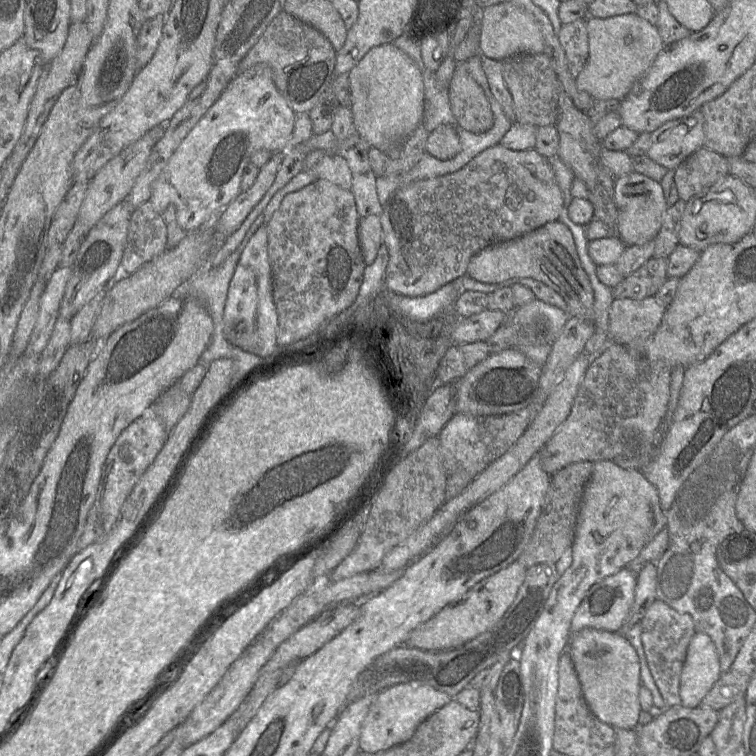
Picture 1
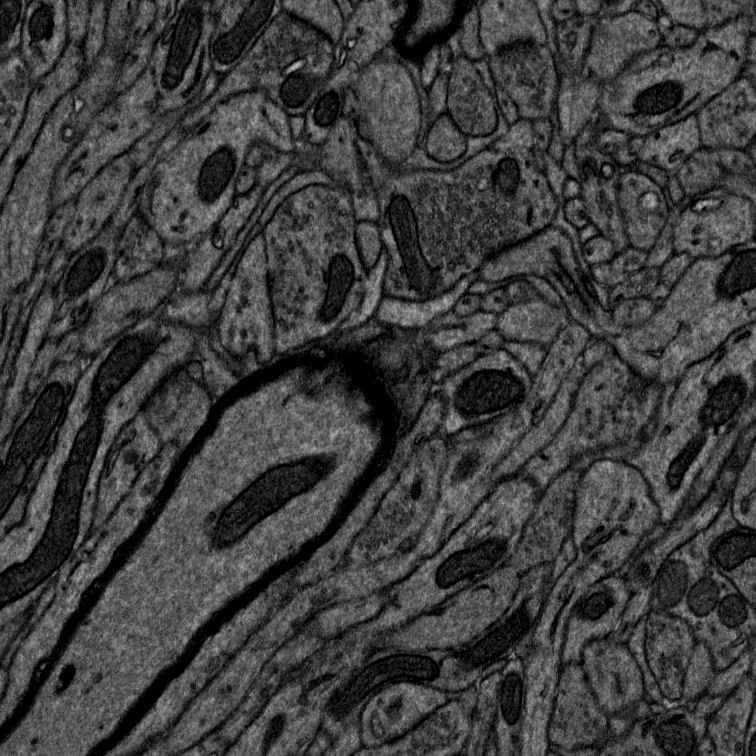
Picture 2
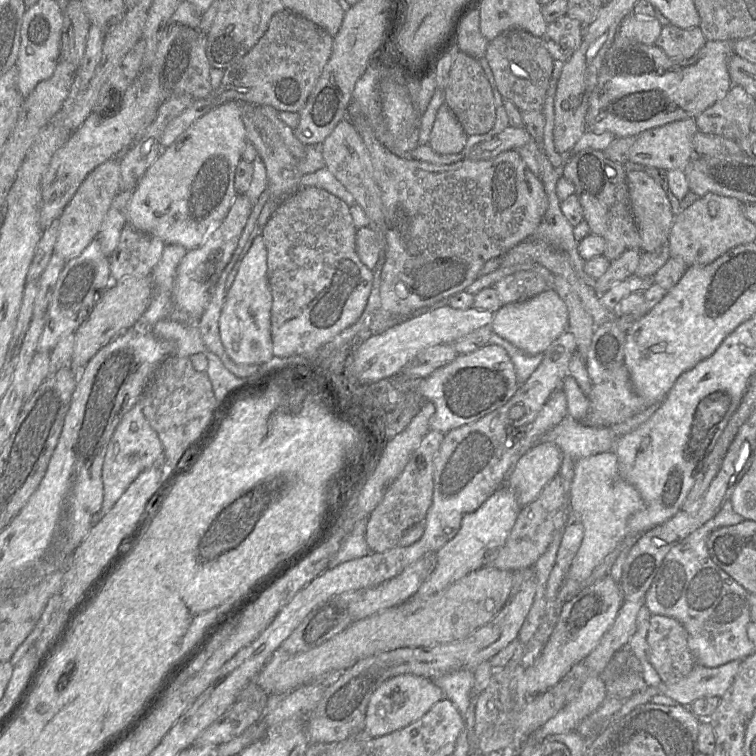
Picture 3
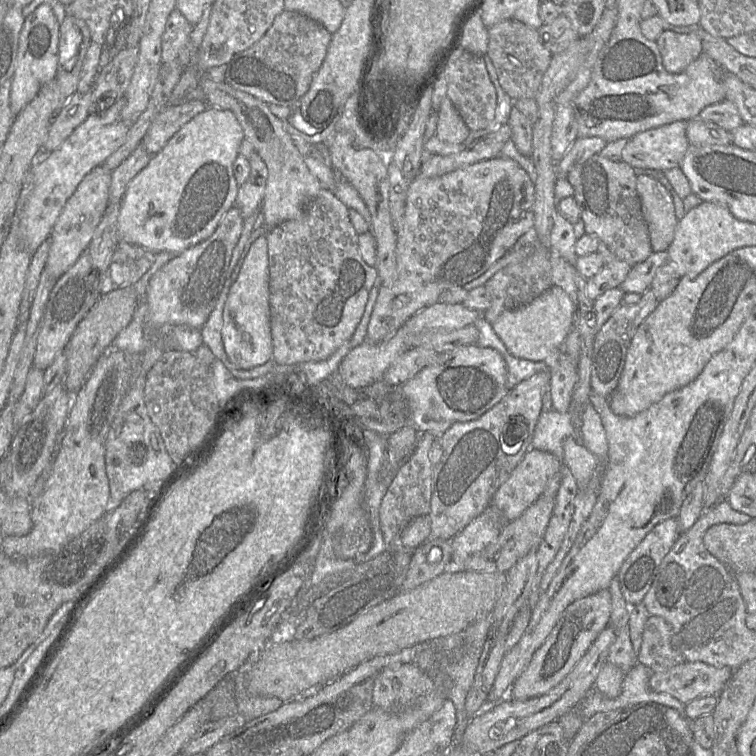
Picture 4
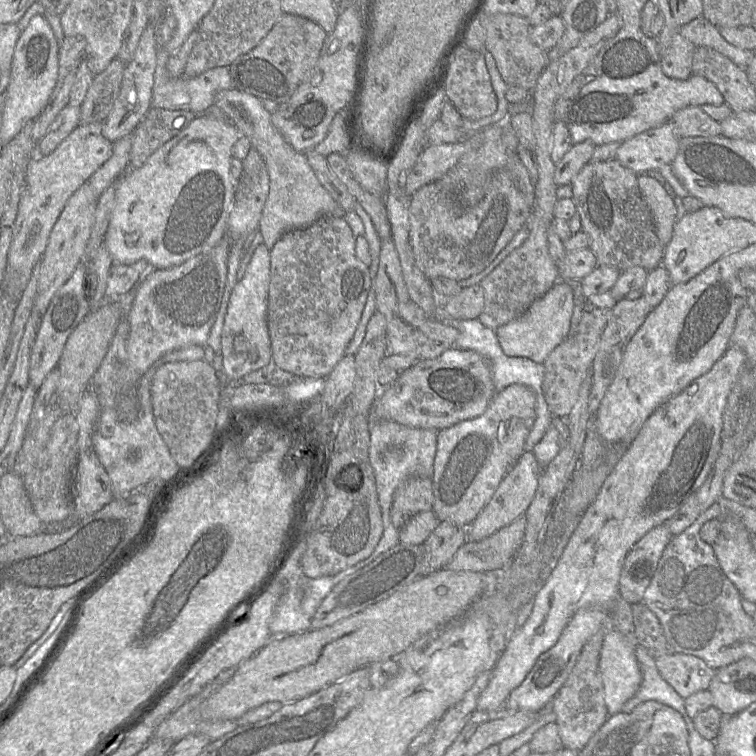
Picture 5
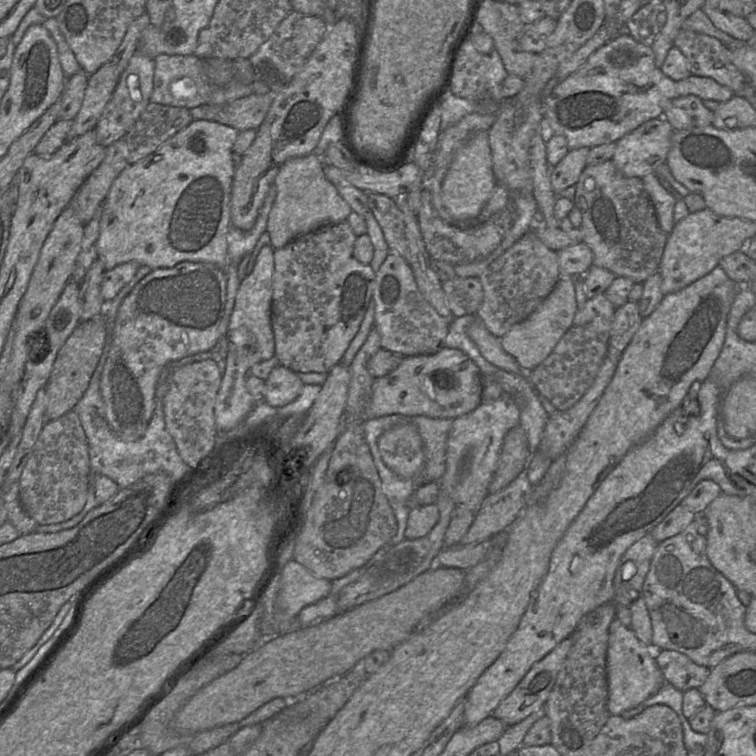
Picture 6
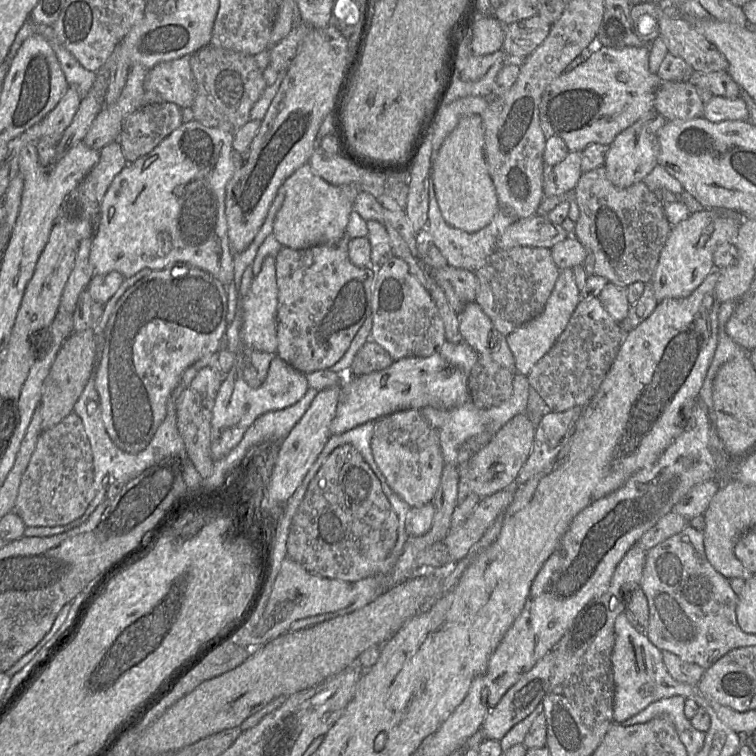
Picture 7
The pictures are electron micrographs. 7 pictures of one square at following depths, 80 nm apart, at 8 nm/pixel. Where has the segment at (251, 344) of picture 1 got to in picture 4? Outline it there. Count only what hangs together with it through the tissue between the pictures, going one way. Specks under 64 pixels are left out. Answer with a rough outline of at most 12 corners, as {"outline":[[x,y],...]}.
{"outline":[[268,245],[250,246],[223,310],[237,368],[273,359]]}

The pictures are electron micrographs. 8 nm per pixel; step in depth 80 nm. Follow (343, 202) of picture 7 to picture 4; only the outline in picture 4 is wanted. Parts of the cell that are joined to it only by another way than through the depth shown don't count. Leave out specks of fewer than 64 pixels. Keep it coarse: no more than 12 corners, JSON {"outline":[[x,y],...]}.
{"outline":[[206,73],[209,107],[229,110],[266,164],[267,231],[301,217],[322,185],[267,103]]}

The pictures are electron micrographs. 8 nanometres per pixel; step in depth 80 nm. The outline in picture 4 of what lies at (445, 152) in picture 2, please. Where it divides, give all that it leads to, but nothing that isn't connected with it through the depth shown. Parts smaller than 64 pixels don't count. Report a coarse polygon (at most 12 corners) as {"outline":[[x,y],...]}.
{"outline":[[446,96],[435,135],[462,144],[470,130]]}

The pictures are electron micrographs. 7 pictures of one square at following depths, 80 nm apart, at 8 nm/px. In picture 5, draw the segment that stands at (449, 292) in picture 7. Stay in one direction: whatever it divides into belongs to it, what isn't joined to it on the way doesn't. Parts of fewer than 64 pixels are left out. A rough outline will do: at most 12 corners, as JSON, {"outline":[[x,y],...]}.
{"outline":[[480,284],[442,304],[455,321],[476,319],[484,308]]}

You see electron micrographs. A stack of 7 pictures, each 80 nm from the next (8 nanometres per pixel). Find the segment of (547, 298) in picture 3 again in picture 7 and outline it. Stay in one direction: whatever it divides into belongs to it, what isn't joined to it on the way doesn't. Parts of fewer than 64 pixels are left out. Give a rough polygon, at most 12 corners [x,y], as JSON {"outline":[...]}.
{"outline":[[573,268],[560,270],[543,312],[506,336],[528,376],[579,302]]}

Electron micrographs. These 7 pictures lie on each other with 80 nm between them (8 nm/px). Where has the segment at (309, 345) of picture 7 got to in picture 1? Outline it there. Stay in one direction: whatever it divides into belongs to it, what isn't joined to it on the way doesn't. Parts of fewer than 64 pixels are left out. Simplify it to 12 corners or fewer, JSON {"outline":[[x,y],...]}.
{"outline":[[322,179],[266,226],[276,342],[329,328],[366,266],[351,190]]}

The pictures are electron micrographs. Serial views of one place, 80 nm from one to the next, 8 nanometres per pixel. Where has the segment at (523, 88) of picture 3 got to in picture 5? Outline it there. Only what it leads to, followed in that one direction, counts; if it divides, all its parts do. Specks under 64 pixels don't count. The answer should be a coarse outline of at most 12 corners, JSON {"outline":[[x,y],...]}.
{"outline":[[478,19],[485,47],[508,86],[533,90],[548,51],[530,39],[528,19]]}

